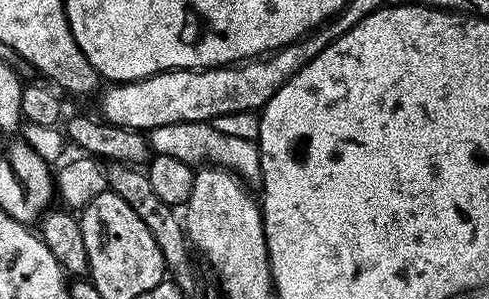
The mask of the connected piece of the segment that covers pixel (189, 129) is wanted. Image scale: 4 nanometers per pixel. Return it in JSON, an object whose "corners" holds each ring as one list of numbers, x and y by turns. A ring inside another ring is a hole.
{"corners":[[180,122,174,125,163,125,148,132,150,150,154,154,176,157,181,161,199,165,205,160,223,166,234,174,240,175,249,183,255,183,261,177,260,146,252,139,239,135,231,135,217,129,214,124,205,122],[205,157,208,159,203,160]]}

